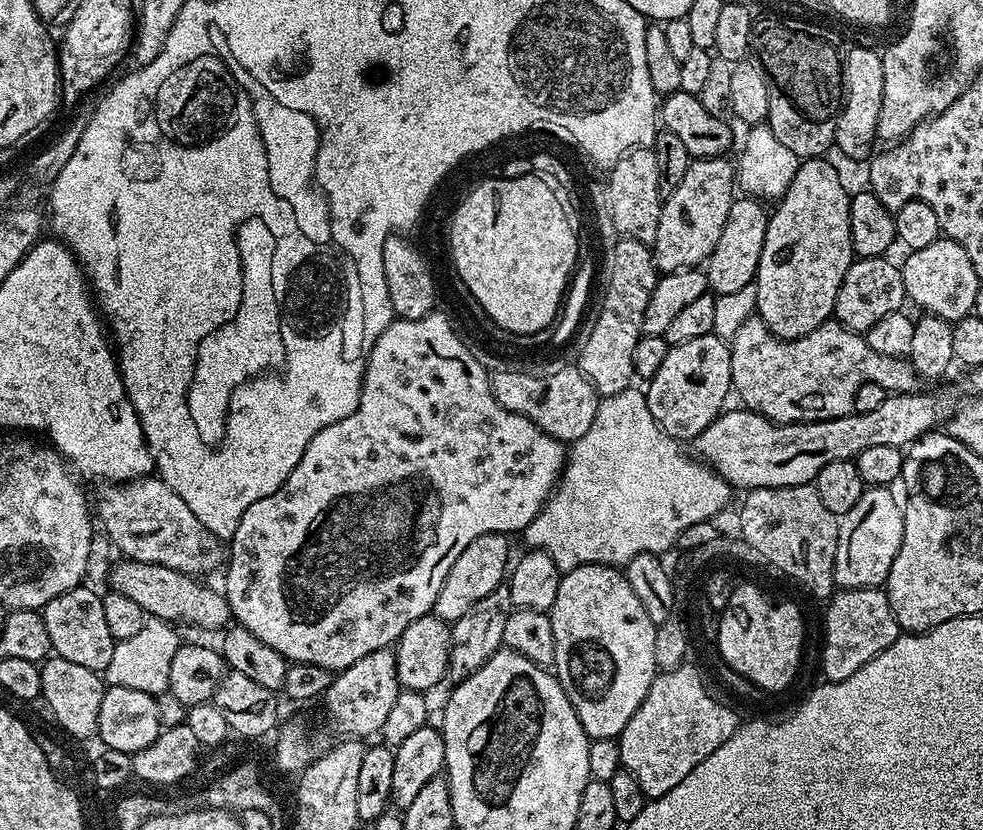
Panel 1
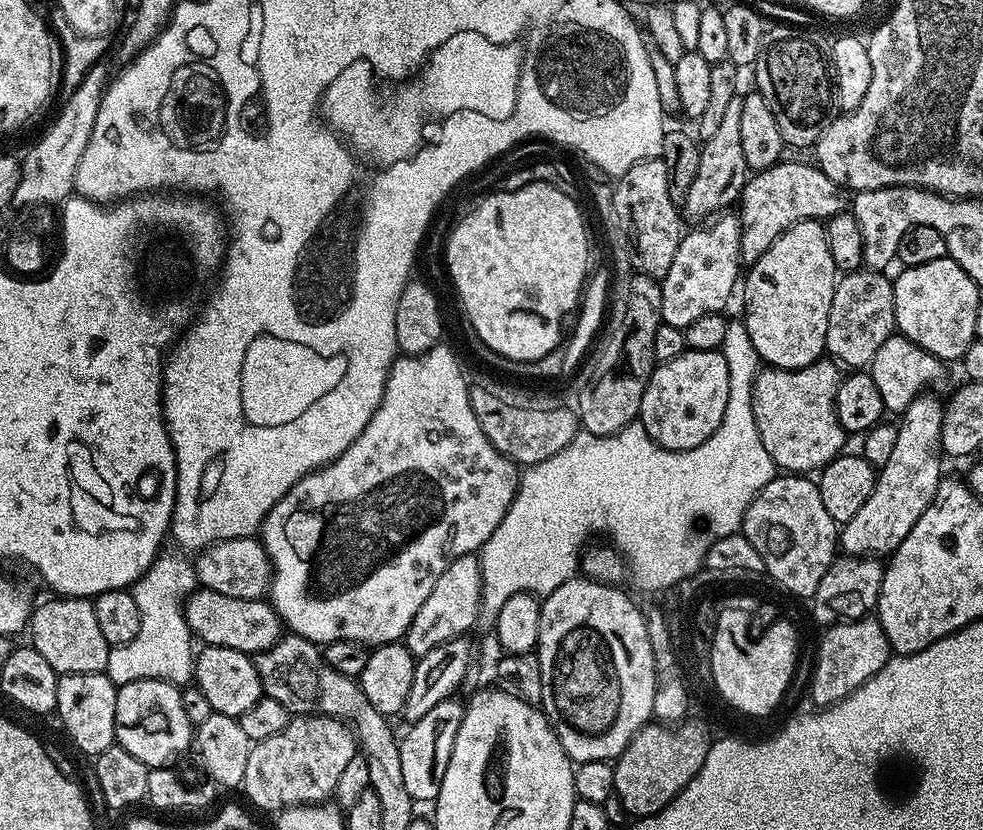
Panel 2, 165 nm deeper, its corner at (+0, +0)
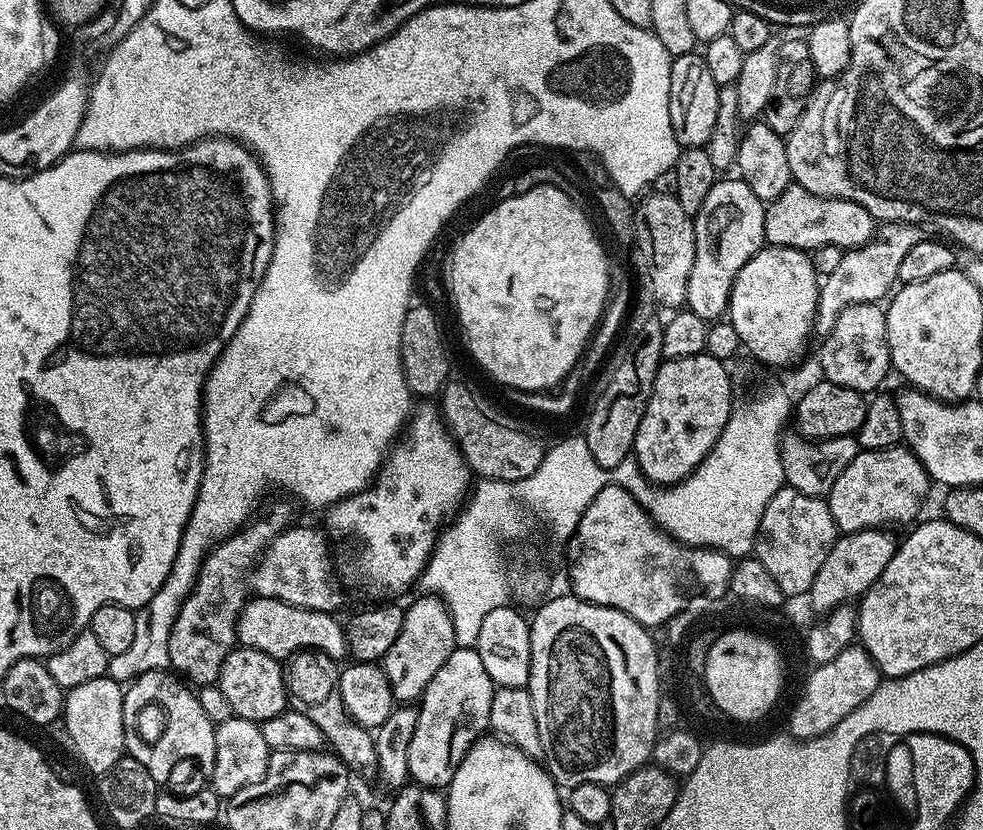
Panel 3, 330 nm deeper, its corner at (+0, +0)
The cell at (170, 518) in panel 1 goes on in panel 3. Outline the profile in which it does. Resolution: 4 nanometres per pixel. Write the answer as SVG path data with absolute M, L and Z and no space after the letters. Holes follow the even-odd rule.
M290 526L273 538L264 555L257 560L250 577L251 591L256 596L281 600L290 606L339 613L339 608L344 604L344 592L332 569L332 552L328 549L327 540L329 537L316 528L296 527Z

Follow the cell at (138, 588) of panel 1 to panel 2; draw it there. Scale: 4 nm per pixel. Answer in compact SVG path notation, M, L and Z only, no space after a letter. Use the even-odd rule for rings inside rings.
M203 586L197 587L185 600L184 617L197 641L204 640L200 642L205 645L213 644L249 654L270 650L270 646L277 644L282 635L280 615L267 599L230 598Z

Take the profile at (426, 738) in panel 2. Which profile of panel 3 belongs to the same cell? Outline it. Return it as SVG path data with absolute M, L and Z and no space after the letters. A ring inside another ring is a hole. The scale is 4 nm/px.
M458 646L442 662L442 670L430 678L418 701L418 726L414 726L414 738L410 738L408 771L415 783L423 788L447 789L462 758L489 731L490 702L495 693L490 674L486 674L486 666L482 666L475 647Z

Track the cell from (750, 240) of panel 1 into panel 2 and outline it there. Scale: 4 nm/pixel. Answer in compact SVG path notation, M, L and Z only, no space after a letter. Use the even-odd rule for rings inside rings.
M781 159L774 166L770 166L761 172L752 172L738 201L738 215L740 218L740 262L741 265L751 266L774 246L774 242L786 230L790 230L798 222L803 220L829 220L834 214L845 211L846 192L839 184L835 184L830 178L826 178L823 170L816 167L815 163L802 161L786 161Z

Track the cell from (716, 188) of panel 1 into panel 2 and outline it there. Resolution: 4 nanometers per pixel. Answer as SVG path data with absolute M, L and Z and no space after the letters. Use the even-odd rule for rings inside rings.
M737 98L727 107L718 130L709 140L703 141L698 158L698 174L690 182L690 190L682 205L682 212L689 221L704 222L737 203L750 175L746 154L742 154L742 99Z

